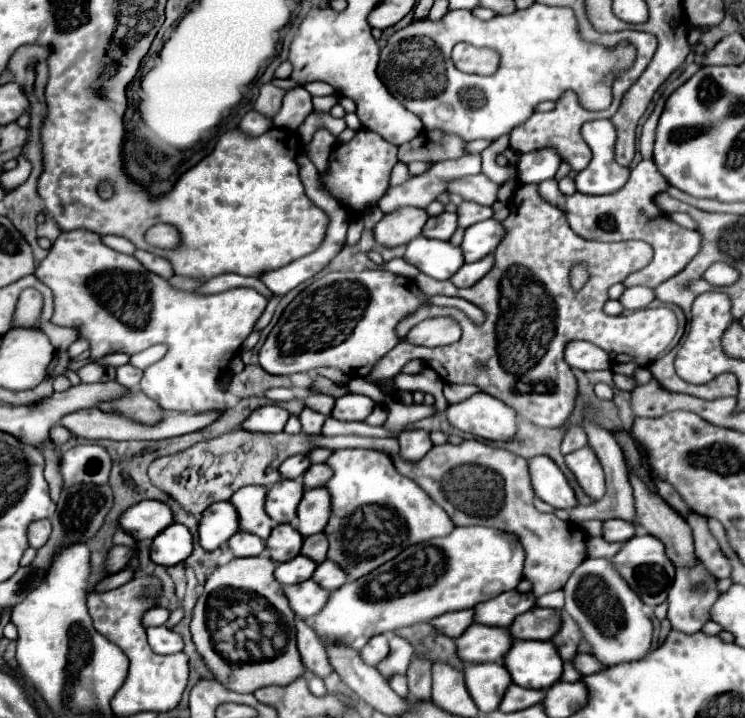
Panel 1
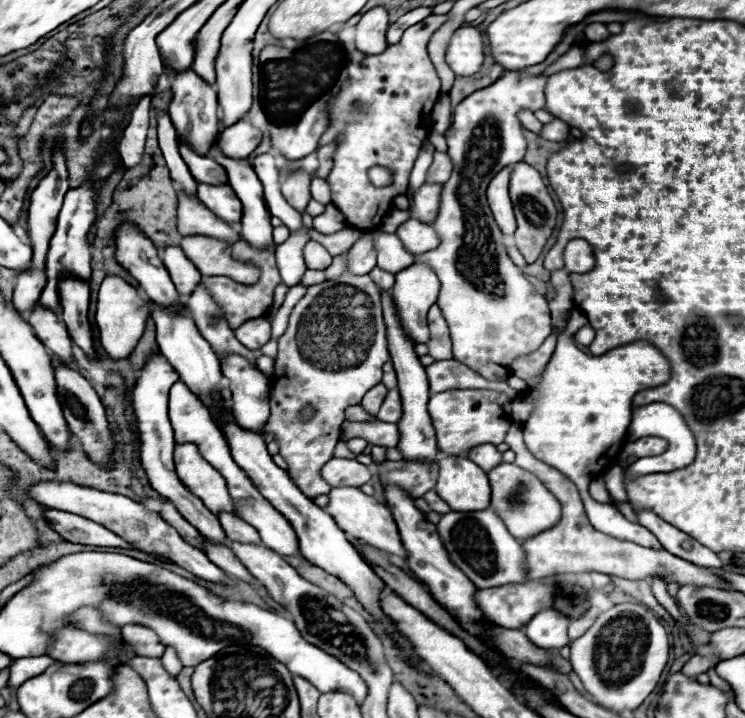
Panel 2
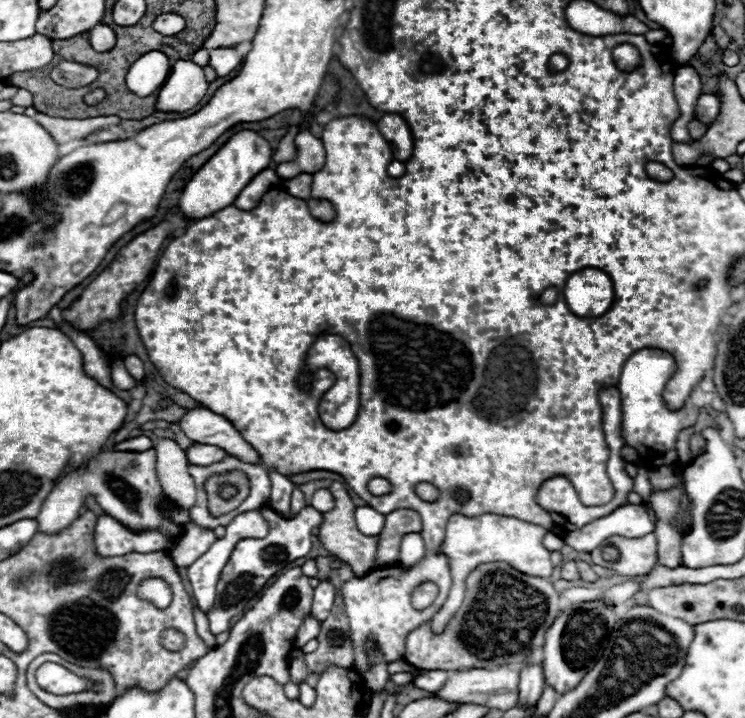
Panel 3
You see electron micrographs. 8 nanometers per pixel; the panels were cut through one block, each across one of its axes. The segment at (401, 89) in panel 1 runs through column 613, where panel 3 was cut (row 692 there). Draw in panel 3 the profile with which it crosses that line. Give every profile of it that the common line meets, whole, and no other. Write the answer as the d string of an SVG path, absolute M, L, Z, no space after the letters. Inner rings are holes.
M48 662L38 668L36 682L50 694L78 694L94 688L88 678L82 678L54 662Z

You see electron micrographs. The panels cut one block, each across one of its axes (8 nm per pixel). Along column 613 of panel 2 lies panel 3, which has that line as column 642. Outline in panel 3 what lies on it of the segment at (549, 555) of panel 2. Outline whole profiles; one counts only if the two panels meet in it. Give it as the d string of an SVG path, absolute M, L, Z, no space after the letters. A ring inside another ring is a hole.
M654 532L642 538L610 536L590 554L594 564L614 570L620 576L646 576L658 562L656 546Z

